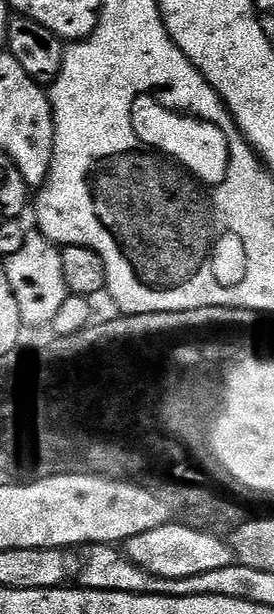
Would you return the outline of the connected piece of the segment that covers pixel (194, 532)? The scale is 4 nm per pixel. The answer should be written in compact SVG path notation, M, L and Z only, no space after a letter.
M170 523L155 527L155 531L143 531L143 535L135 535L123 542L125 549L124 560L130 565L138 565L145 573L150 573L163 579L187 579L191 575L203 575L207 571L219 571L219 567L227 567L234 564L233 550L225 545L216 533L204 533L198 529L192 529L180 523Z

